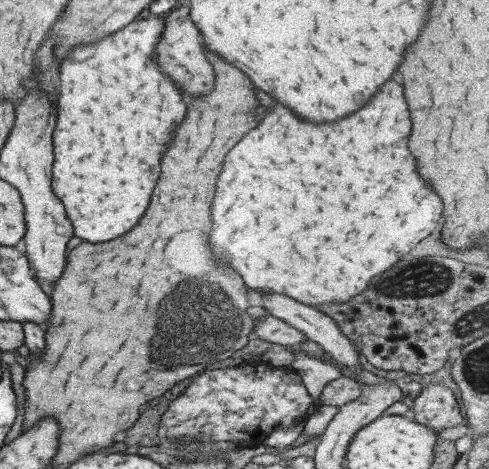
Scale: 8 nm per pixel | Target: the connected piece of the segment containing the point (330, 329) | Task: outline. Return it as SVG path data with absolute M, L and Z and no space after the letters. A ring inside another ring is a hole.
M249 291L249 295L252 299L252 303L258 304L263 309L267 310L269 315L278 318L283 322L286 322L287 325L301 331L303 335L307 336L309 341L318 344L323 352L327 352L327 354L329 354L329 356L337 363L347 366L349 370L357 371L362 368L359 364L359 359L357 358L359 352L356 350L356 347L339 331L339 328L335 325L333 320L331 320L331 317L325 316L317 308L299 304L299 302L287 298L287 296L281 296L281 294L273 294L273 292L269 292L269 294L258 296Z

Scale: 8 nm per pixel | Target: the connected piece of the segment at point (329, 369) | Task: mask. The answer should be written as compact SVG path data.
M293 353L293 360L291 360L288 368L300 376L309 397L315 401L315 405L318 405L318 407L320 406L318 397L322 388L330 380L341 376L339 369L327 363L327 361L320 361L320 359L308 357L303 353Z

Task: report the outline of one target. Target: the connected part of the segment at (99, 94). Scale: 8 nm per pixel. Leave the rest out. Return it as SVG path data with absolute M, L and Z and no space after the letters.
M150 15L145 19L133 20L127 23L118 31L112 32L96 42L86 42L79 44L81 48L75 48L73 52L69 52L69 56L61 62L59 68L59 98L57 98L57 124L53 130L53 178L51 178L51 190L55 192L55 196L59 196L65 212L67 212L67 220L73 226L73 236L85 240L85 242L105 242L105 240L113 240L121 234L125 234L127 230L131 230L139 218L143 216L147 204L149 204L149 196L151 190L159 178L159 160L161 154L167 150L169 142L171 142L171 134L175 130L175 126L183 120L185 114L185 104L181 102L181 94L175 90L175 86L171 86L171 82L159 72L155 70L155 62L151 60L151 54L154 52L154 46L162 37L164 24L162 19Z

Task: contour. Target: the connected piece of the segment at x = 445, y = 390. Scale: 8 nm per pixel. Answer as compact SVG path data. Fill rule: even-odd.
M432 381L414 395L413 410L409 416L417 424L437 433L465 420L457 393L453 393L453 389L440 382Z

